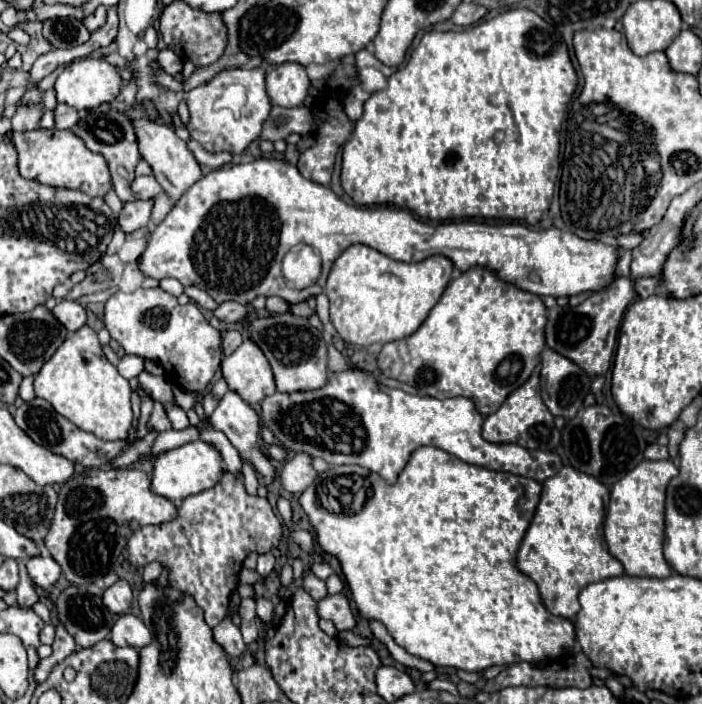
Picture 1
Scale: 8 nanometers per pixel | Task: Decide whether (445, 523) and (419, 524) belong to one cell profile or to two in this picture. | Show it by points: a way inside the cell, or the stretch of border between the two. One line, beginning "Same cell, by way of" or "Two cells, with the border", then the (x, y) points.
Same cell, by way of (445, 533)

